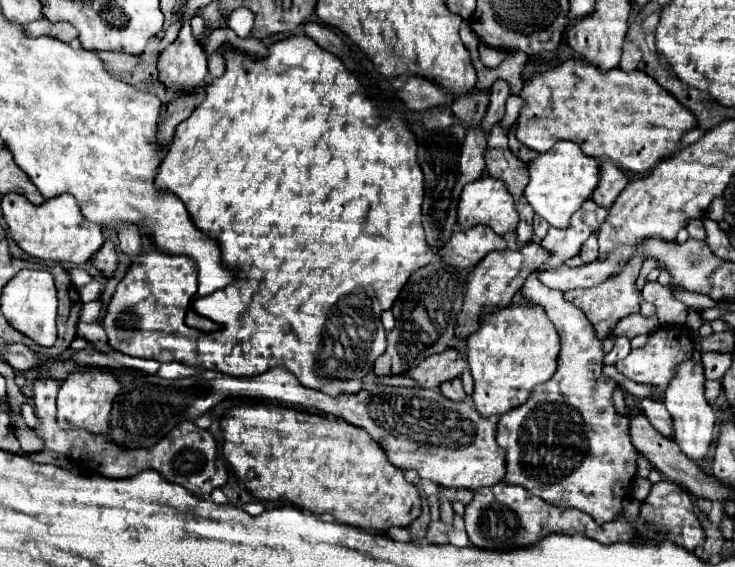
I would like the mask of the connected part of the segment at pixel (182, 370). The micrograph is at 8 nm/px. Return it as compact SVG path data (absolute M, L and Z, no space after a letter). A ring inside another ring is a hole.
M163 363L161 369L159 369L159 375L161 377L167 377L167 379L177 379L177 377L187 377L191 373L191 367L187 365L181 365L181 363Z

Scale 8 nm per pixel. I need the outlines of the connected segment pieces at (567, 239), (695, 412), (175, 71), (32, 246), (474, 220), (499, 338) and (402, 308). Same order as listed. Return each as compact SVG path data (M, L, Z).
M587 199L581 205L581 209L571 217L571 223L567 229L549 227L549 233L545 235L541 245L545 249L549 249L553 253L553 257L545 265L541 265L541 269L557 267L557 265L565 263L565 259L577 255L581 245L585 243L585 239L599 231L605 217L607 217L607 209L601 205L595 205L593 199Z
M683 361L677 369L677 377L665 389L665 407L673 417L673 429L675 429L673 441L693 463L701 463L709 457L715 431L715 411L703 395L703 383L705 383L703 365L693 361Z
M185 21L177 39L159 57L159 81L165 87L199 89L205 85L205 75L207 55Z
M7 193L1 197L3 219L9 225L13 241L31 257L53 261L53 263L71 263L83 265L99 247L103 245L103 227L85 221L77 209L77 203L69 193L47 199L41 205L33 205L21 193Z
M481 177L481 179L465 185L465 189L461 191L459 205L457 205L457 225L461 229L469 229L475 225L487 225L495 233L505 235L507 231L515 231L517 221L519 221L519 215L515 211L513 197L507 193L507 189L505 189L505 185L501 185L501 181L497 181L493 177Z
M507 305L481 313L479 329L467 339L467 363L475 381L473 403L483 417L503 415L523 405L531 389L549 381L557 369L559 337L541 305Z
M445 263L417 269L409 277L405 287L401 289L401 295L391 307L395 315L395 327L387 333L385 353L377 357L373 365L375 373L377 375L399 375L411 367L417 367L429 355L449 349L455 327L457 327L457 313L463 307L465 289L467 289L467 277L461 269L455 269Z

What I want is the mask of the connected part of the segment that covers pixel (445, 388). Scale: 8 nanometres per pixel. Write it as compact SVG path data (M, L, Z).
M453 379L453 381L447 381L441 385L441 393L451 399L451 401L463 401L465 399L465 391L463 391L463 385L459 379Z

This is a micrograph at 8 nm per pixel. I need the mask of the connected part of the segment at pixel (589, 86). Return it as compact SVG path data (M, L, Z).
M569 59L557 67L533 73L525 81L525 87L519 95L527 101L519 115L517 129L517 139L523 145L543 153L549 151L555 141L567 139L577 143L585 155L611 159L615 165L633 173L645 173L655 167L659 159L677 153L683 135L697 127L697 117L687 107L683 107L669 91L665 91L651 75L639 69L625 73L617 67L609 73L601 73L583 59Z

